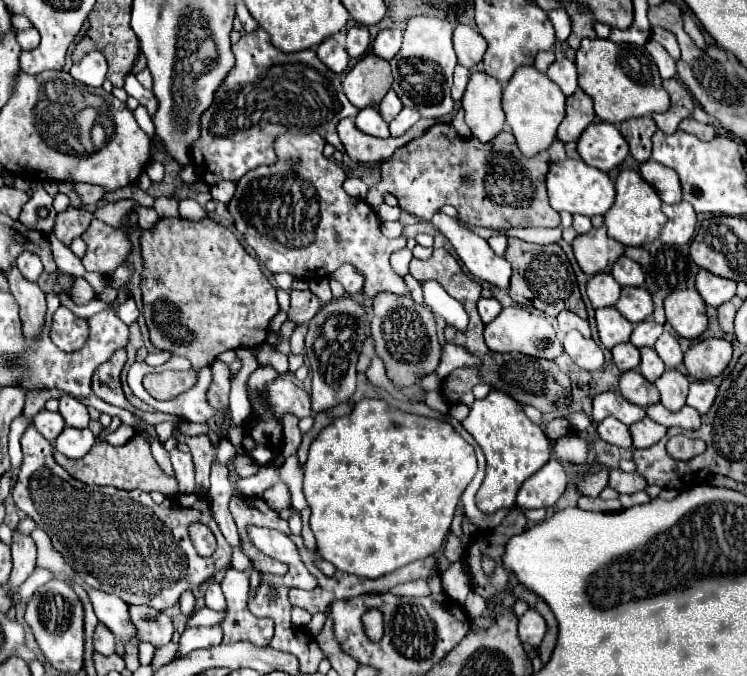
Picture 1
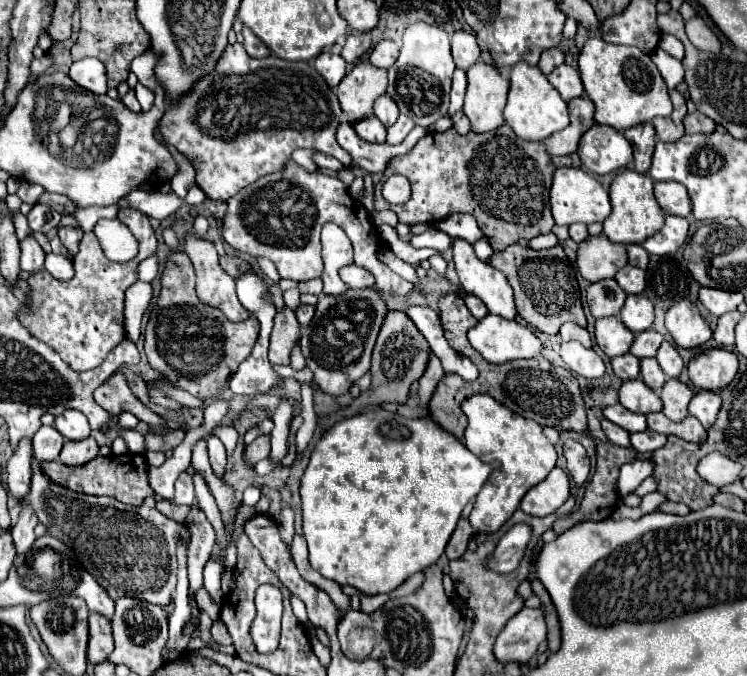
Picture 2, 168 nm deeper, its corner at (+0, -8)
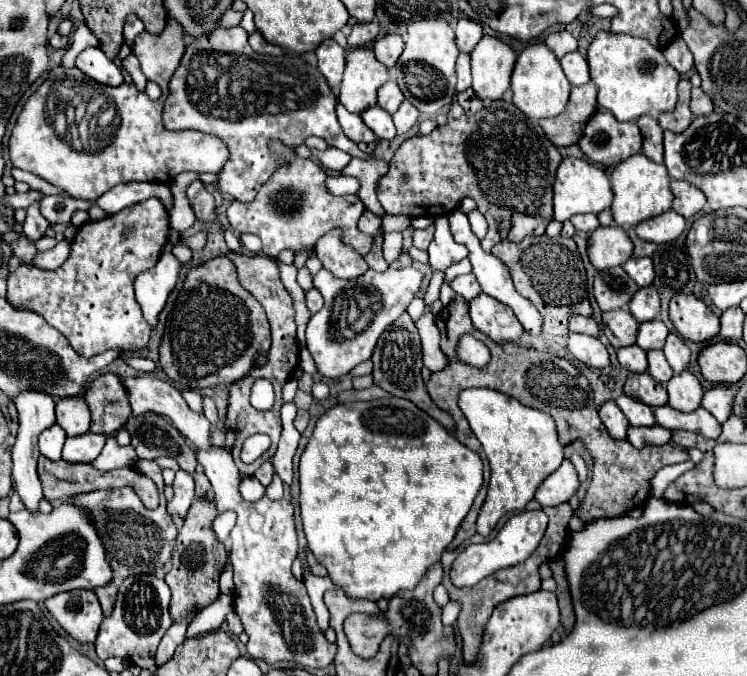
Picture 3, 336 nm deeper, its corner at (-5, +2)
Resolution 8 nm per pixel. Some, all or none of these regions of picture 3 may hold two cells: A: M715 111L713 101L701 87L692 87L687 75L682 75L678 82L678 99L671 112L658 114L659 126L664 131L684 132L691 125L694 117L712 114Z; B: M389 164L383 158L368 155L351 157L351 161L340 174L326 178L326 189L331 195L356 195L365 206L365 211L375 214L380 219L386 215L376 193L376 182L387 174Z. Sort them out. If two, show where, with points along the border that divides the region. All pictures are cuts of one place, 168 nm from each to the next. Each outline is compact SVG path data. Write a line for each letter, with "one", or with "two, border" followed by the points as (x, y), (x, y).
A: two, border (692, 87), (689, 108), (694, 116)
B: two, border (340, 174), (350, 175), (358, 181), (359, 187), (356, 195)

